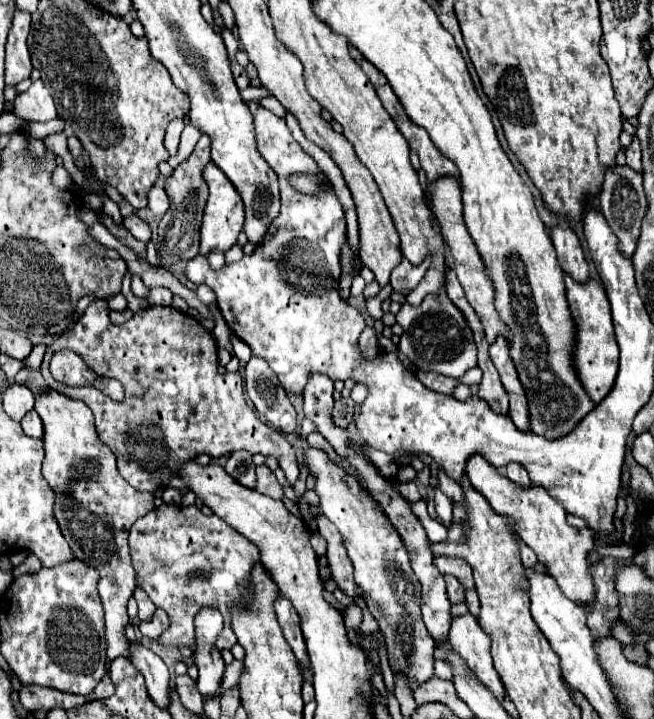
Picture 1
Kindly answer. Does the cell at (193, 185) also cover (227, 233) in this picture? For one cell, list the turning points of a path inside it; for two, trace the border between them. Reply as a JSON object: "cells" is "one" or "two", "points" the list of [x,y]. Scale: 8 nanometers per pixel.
{"cells":"two","points":[[199,254],[203,211],[205,210],[209,194],[208,185],[207,182],[204,182],[202,172],[205,165],[211,162]]}

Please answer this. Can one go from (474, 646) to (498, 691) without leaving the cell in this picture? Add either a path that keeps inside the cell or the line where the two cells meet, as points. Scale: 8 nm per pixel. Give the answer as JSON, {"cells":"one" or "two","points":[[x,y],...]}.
{"cells":"one","points":[[486,668]]}

